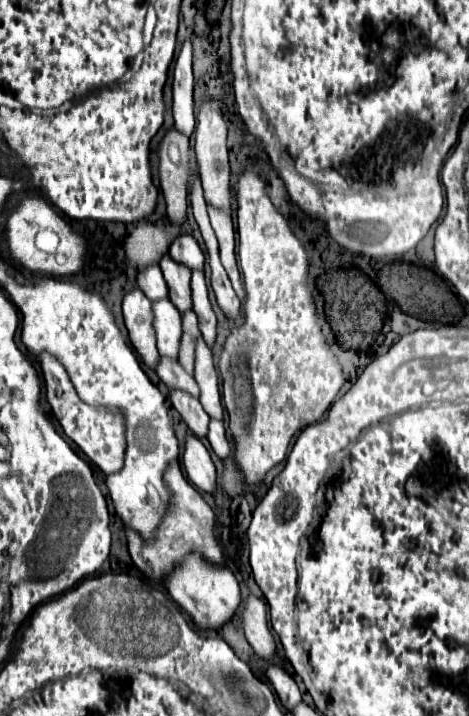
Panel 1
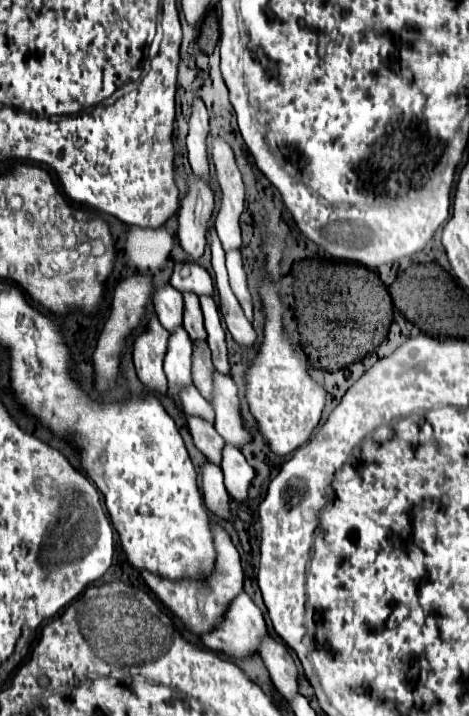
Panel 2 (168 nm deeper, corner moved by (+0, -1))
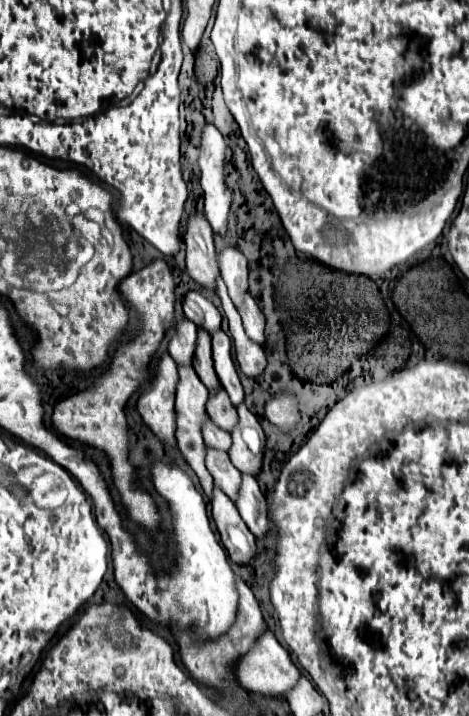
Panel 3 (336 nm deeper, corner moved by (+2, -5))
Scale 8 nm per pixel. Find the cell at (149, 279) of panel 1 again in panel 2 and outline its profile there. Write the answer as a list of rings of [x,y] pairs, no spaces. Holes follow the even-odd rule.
[[[171,285],[157,289],[153,295],[153,305],[161,325],[173,333],[183,327],[183,295]]]

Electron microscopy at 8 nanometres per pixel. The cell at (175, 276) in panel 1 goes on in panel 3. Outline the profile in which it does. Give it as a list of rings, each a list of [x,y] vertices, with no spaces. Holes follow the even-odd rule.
[[[197,329],[197,349],[193,355],[193,367],[199,375],[199,379],[207,385],[209,391],[217,389],[219,379],[215,375],[213,369],[213,359],[211,359],[211,335],[209,333],[201,333],[201,329]]]

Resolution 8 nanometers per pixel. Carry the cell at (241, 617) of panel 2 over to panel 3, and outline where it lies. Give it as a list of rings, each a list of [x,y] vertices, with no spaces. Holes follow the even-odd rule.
[[[265,627],[261,631],[261,635],[253,641],[253,647],[243,653],[235,665],[233,665],[233,673],[237,677],[237,681],[249,689],[249,691],[255,691],[255,693],[261,693],[261,695],[273,695],[273,697],[285,697],[285,693],[297,685],[299,681],[299,669],[297,665],[291,661],[289,653],[285,647],[279,645],[279,641],[275,639],[275,635]]]

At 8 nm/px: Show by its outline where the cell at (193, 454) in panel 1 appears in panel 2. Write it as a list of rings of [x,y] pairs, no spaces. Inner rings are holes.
[[[211,463],[203,465],[203,497],[211,515],[227,521],[233,519],[231,507],[229,507],[231,499],[223,485],[223,473],[217,465],[211,465]]]

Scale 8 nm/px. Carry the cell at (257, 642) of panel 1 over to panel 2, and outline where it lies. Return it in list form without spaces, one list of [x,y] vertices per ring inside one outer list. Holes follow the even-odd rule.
[[[267,637],[261,645],[261,659],[269,669],[271,681],[277,687],[277,691],[287,699],[295,699],[299,695],[299,681],[297,681],[297,665],[293,657],[289,655],[287,647],[275,641],[273,637]]]

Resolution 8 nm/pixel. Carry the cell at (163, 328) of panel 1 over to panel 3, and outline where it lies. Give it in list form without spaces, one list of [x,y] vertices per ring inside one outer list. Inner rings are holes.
[[[179,365],[177,367],[177,373],[179,373],[179,381],[177,381],[177,395],[175,395],[175,415],[177,415],[177,429],[175,429],[175,439],[177,439],[177,445],[181,449],[181,453],[185,455],[187,463],[191,465],[191,469],[197,473],[199,477],[199,483],[205,491],[207,497],[211,497],[211,489],[213,489],[213,477],[209,475],[209,471],[205,469],[205,443],[203,443],[203,437],[201,437],[201,425],[205,421],[205,401],[209,397],[209,391],[207,387],[201,383],[201,379],[197,377],[195,369],[191,365]]]

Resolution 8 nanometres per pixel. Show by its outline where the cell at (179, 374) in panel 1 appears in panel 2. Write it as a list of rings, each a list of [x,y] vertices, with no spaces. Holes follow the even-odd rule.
[[[187,387],[183,393],[181,393],[181,401],[183,401],[183,407],[185,407],[185,413],[187,415],[193,415],[193,417],[201,417],[209,423],[215,421],[215,411],[213,407],[209,405],[209,401],[205,401],[201,397],[201,393],[195,389],[195,387]]]

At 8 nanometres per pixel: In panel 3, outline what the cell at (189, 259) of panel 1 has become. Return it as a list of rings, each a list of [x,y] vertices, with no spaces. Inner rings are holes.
[[[197,289],[187,291],[181,305],[183,305],[185,317],[191,319],[197,327],[203,327],[209,333],[213,333],[215,329],[221,327],[221,313],[211,303],[211,299],[207,299],[201,291],[197,291]]]

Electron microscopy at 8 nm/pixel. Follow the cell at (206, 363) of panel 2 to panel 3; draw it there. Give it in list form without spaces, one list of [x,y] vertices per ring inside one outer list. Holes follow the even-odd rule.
[[[217,387],[217,391],[213,395],[209,395],[207,399],[207,413],[209,417],[225,431],[231,431],[237,423],[237,411],[233,407],[233,403],[229,401],[229,395],[225,393],[223,387]]]

